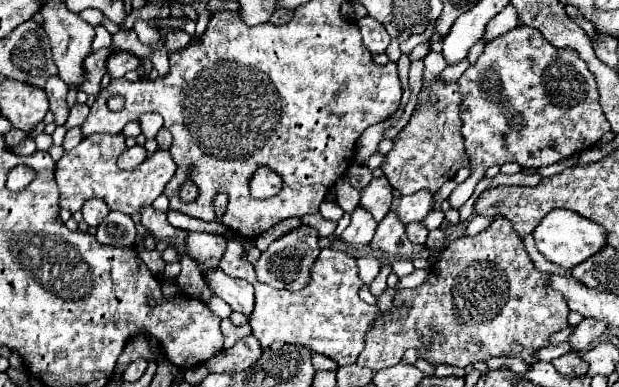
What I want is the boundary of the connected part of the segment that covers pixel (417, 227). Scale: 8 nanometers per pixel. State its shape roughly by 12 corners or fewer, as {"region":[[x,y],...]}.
{"region":[[421,222],[406,225],[408,239],[425,244],[428,229]]}

